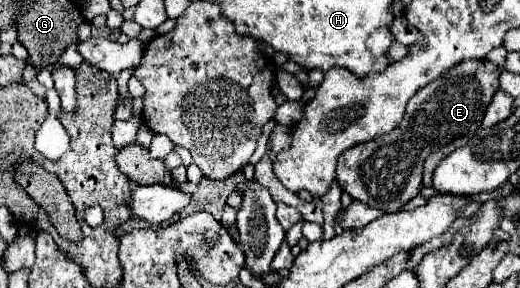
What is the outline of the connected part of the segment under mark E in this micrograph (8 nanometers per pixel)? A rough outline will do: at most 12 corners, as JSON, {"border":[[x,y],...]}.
{"border":[[463,60],[389,134],[345,150],[337,184],[399,212],[425,158],[473,136],[501,68]]}

